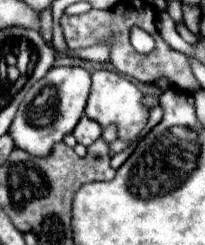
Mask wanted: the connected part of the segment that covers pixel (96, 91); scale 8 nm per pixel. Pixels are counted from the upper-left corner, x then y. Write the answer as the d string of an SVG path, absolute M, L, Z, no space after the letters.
M98 70L92 74L92 92L88 96L86 116L98 122L102 128L114 124L118 128L118 140L132 142L140 134L140 130L146 126L148 116L150 116L150 108L142 104L142 98L144 94L124 76L116 72L108 72L108 70Z

